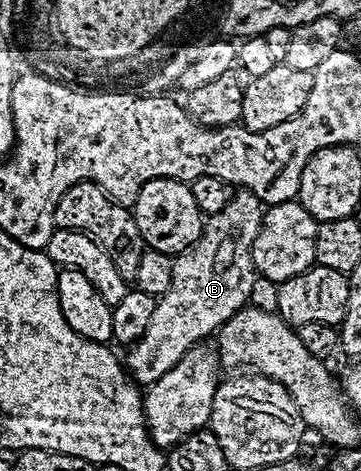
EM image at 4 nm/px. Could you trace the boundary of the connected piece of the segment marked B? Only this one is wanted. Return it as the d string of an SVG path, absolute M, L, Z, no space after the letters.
M239 188L221 208L221 212L210 215L203 223L201 236L193 243L188 250L181 254L174 255L173 280L169 284L169 292L158 295L153 317L149 320L149 328L136 340L130 343L131 350L125 357L125 366L130 377L140 387L146 388L155 382L169 368L189 352L189 348L200 345L209 334L214 335L220 326L224 326L238 310L244 309L250 303L250 293L253 289L253 282L257 277L255 265L253 264L253 240L257 240L257 232L263 223L264 205L253 192Z

